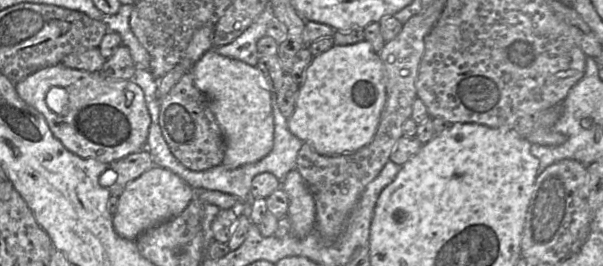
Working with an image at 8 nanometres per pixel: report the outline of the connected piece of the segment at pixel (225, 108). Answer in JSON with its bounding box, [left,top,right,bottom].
[192,48,274,169]

